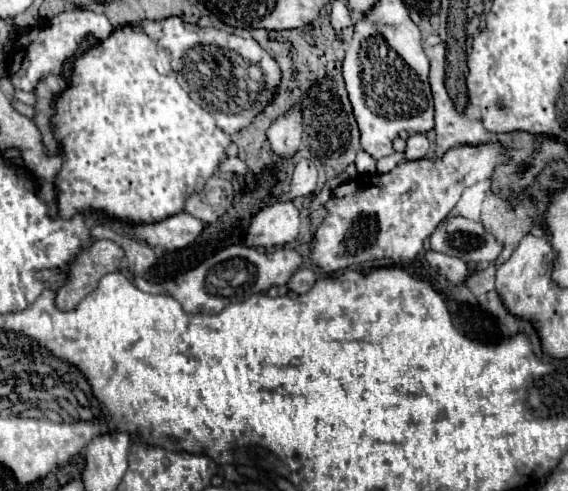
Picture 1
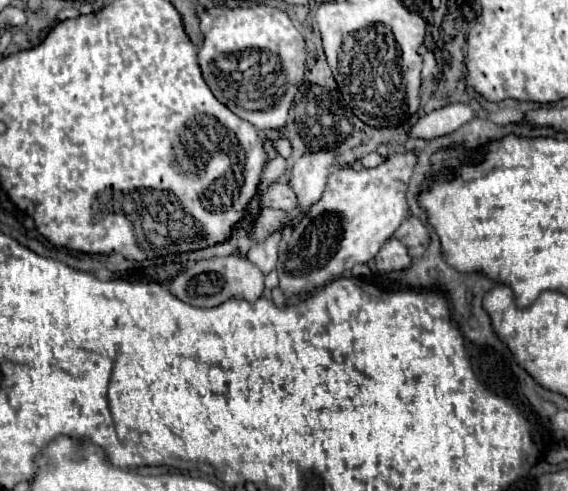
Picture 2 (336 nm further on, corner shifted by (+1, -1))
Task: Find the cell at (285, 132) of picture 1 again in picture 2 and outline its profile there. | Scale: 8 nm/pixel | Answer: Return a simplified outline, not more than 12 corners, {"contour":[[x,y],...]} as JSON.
{"contour":[[281,233],[255,243],[247,259],[265,275],[275,269]]}

